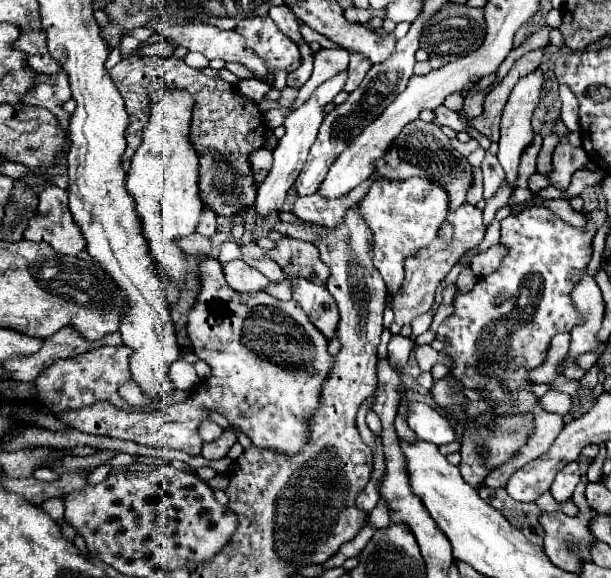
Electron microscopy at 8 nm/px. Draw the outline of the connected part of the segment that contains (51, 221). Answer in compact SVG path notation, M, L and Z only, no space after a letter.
M49 187L39 195L37 215L29 221L23 237L45 241L59 255L79 255L85 249L85 239L69 213L65 189Z

